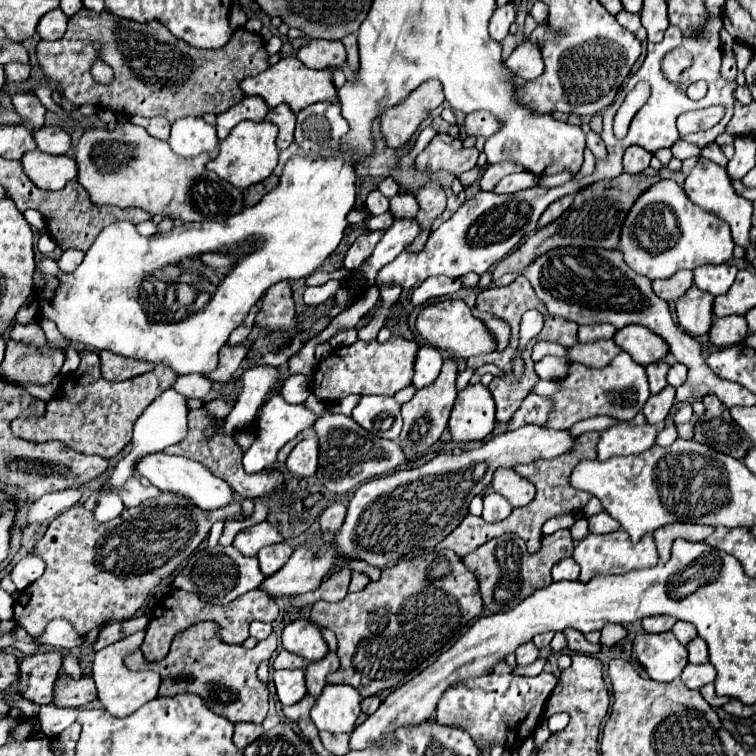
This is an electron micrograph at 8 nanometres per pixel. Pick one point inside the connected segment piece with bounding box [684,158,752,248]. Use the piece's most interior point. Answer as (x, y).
(708, 185)

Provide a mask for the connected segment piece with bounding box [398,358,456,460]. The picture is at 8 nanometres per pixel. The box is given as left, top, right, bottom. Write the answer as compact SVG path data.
M446 358L440 376L436 378L436 382L432 382L428 388L422 388L414 394L414 398L406 404L402 404L402 418L404 418L404 428L402 428L402 436L398 438L398 444L402 448L402 452L410 458L416 456L424 456L428 452L430 446L434 446L440 440L440 434L446 430L454 400L456 400L456 362L454 358Z

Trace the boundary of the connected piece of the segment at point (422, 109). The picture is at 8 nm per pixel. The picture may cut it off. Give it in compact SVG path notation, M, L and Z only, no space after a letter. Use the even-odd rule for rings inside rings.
M428 80L416 92L410 92L400 104L386 108L380 114L380 132L388 148L400 148L418 130L422 120L444 102L438 80Z

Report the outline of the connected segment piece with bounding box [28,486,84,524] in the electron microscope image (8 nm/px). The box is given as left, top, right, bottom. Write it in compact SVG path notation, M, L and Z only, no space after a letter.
M78 486L78 488L64 490L64 492L52 492L52 494L42 496L28 510L28 522L30 524L42 524L42 522L56 518L60 512L74 506L82 498L82 494L84 494L84 490L82 490L82 486Z

